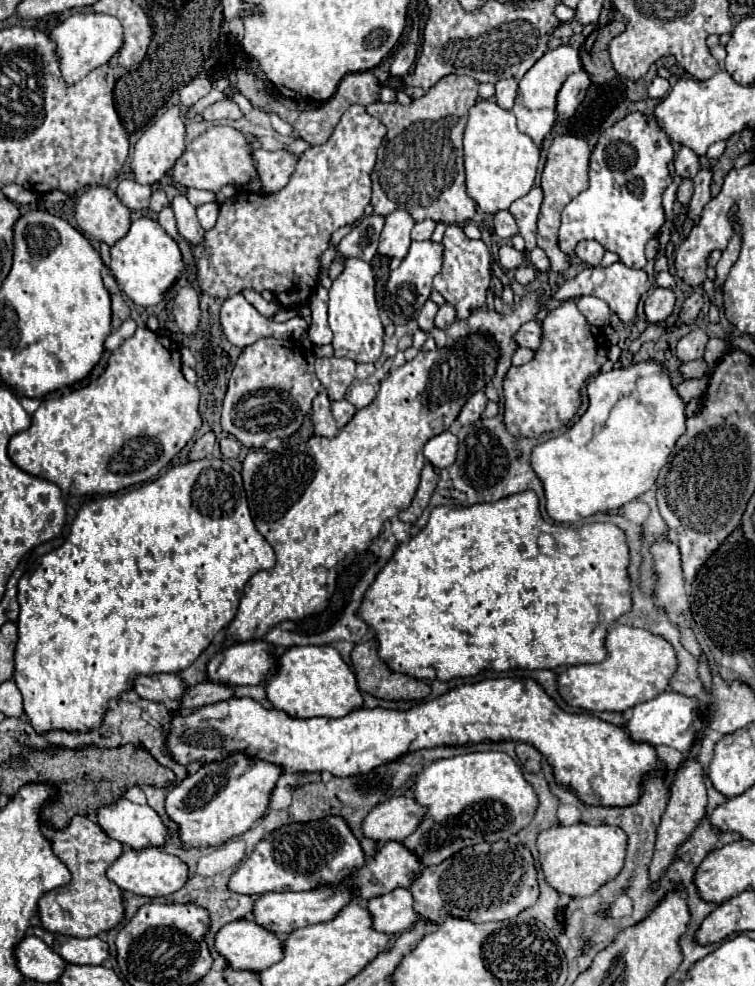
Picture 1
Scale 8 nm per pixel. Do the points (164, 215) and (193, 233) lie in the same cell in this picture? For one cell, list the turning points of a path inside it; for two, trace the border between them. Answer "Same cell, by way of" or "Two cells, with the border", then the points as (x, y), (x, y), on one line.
Two cells, with the border (171, 205), (172, 211), (174, 211), (174, 215), (176, 216), (178, 229), (180, 235), (182, 235), (182, 238)

